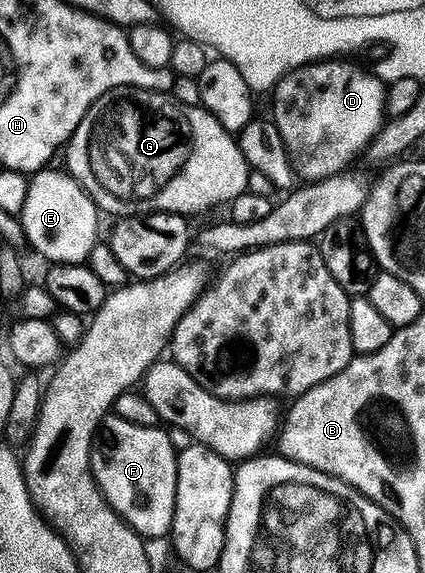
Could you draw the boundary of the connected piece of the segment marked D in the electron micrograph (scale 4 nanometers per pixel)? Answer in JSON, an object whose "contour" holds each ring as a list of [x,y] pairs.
{"contour":[[[327,60],[314,62],[311,66],[301,66],[293,70],[278,83],[272,97],[276,102],[274,118],[280,136],[283,138],[293,161],[301,175],[308,180],[332,178],[341,173],[340,168],[361,155],[373,142],[386,118],[387,83],[377,73],[361,70],[353,66],[350,60]]]}

